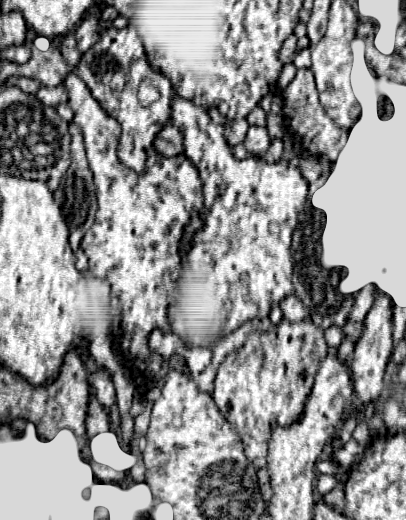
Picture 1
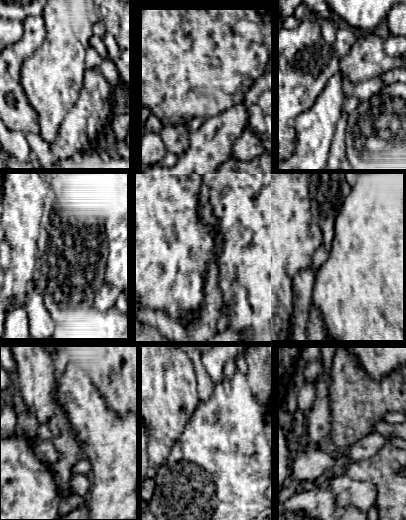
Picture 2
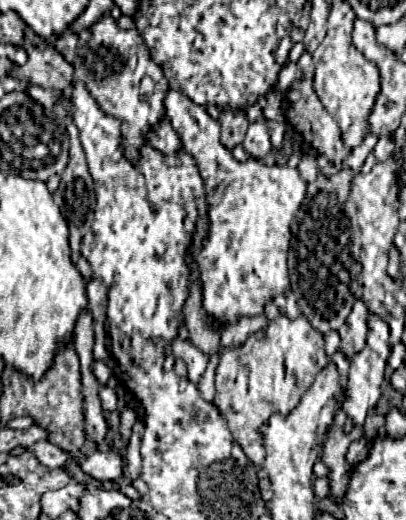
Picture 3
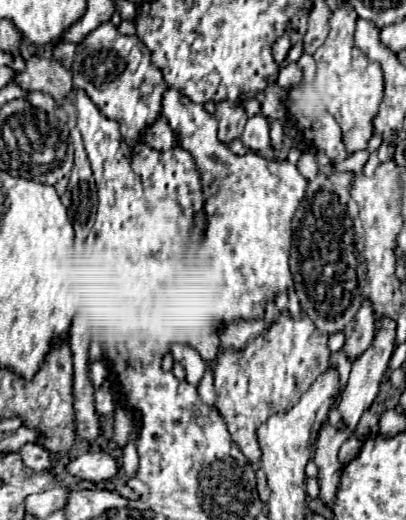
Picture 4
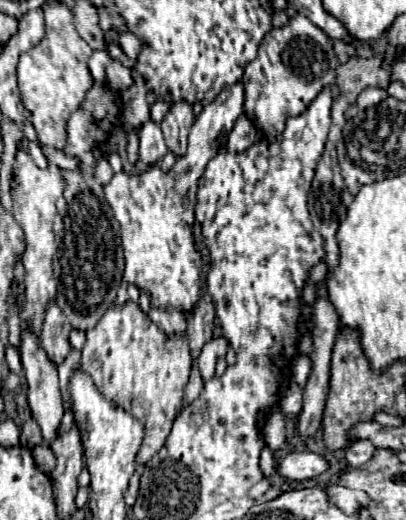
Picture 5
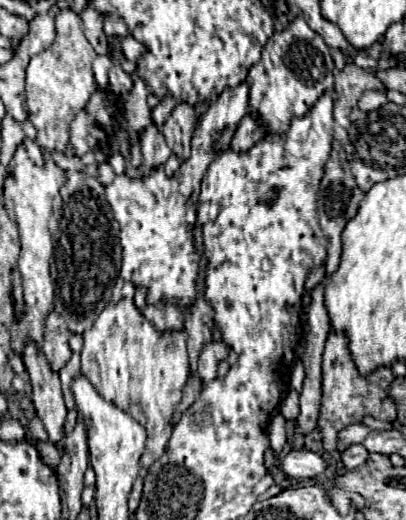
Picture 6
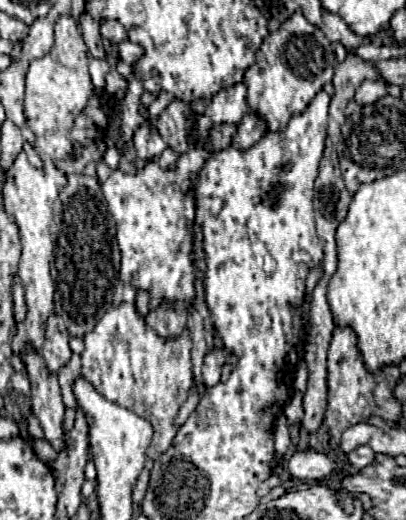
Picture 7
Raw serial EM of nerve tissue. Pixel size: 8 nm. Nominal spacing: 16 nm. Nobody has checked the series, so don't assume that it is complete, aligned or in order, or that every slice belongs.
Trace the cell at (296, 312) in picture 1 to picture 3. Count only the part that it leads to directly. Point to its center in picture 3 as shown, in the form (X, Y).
(286, 302)

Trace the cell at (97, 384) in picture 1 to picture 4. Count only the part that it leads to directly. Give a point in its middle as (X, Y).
(104, 399)

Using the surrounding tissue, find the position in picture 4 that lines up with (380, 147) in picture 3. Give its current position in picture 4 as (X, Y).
(382, 150)

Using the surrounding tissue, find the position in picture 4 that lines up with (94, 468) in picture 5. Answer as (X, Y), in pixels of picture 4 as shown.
(300, 462)

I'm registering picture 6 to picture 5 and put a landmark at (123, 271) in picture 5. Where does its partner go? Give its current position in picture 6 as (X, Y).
(119, 270)

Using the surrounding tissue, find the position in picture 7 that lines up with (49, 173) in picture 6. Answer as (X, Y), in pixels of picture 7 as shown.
(49, 178)

